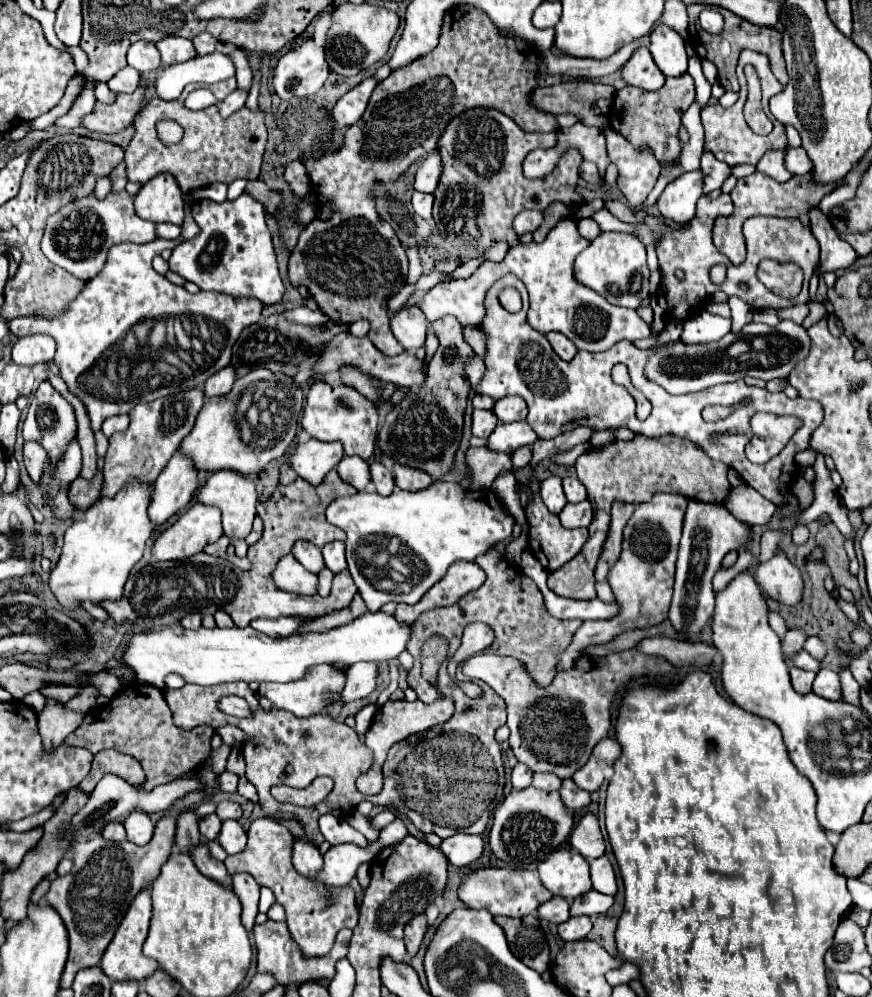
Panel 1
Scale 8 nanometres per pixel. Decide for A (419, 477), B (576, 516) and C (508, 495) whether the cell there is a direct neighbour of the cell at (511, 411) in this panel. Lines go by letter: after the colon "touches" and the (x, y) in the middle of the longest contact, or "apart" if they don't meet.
A: apart
B: apart
C: apart

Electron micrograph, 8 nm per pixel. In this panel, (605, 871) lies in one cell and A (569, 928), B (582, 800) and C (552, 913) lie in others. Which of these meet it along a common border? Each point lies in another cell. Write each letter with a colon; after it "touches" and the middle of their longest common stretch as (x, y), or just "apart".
A: apart
B: apart
C: apart

